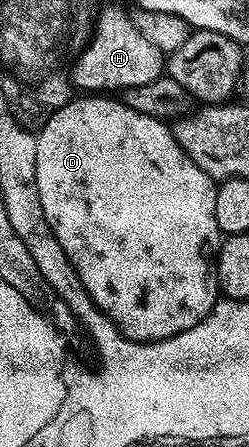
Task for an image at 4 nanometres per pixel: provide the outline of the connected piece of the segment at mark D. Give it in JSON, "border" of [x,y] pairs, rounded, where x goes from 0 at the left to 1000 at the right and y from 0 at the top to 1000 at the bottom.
{"border":[[[321,217],[253,230],[221,242],[209,257],[177,275],[161,302],[141,304],[145,331],[145,421],[153,441],[169,441],[169,477],[177,492],[217,512],[217,530],[233,530],[233,548],[265,566],[281,593],[313,611],[345,655],[369,667],[369,680],[482,740],[486,752],[534,758],[550,772],[606,772],[699,754],[715,745],[747,745],[747,736],[779,736],[843,700],[876,667],[876,626],[867,622],[867,575],[884,566],[892,528],[876,512],[876,494],[859,494],[859,441],[871,403],[847,400],[715,324],[691,304],[691,286],[655,266],[622,266],[582,253],[514,242],[466,217]]]}

